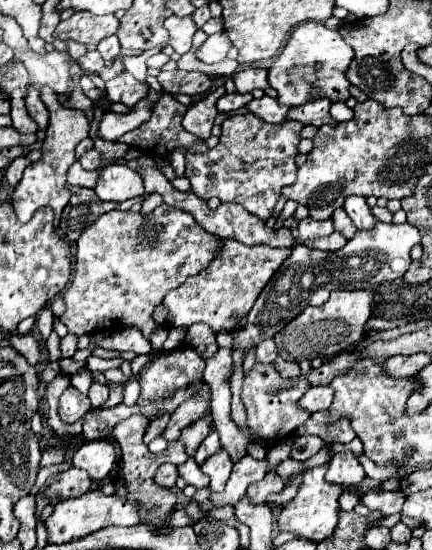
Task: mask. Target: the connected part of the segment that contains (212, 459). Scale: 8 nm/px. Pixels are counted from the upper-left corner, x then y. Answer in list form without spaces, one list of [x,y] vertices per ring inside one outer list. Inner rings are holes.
[[[221,448],[217,454],[209,456],[201,464],[201,470],[211,478],[211,484],[209,484],[211,490],[221,492],[225,488],[225,482],[227,482],[229,474],[231,474],[231,466],[233,466],[233,460],[231,460],[231,456],[227,454],[225,448]]]

